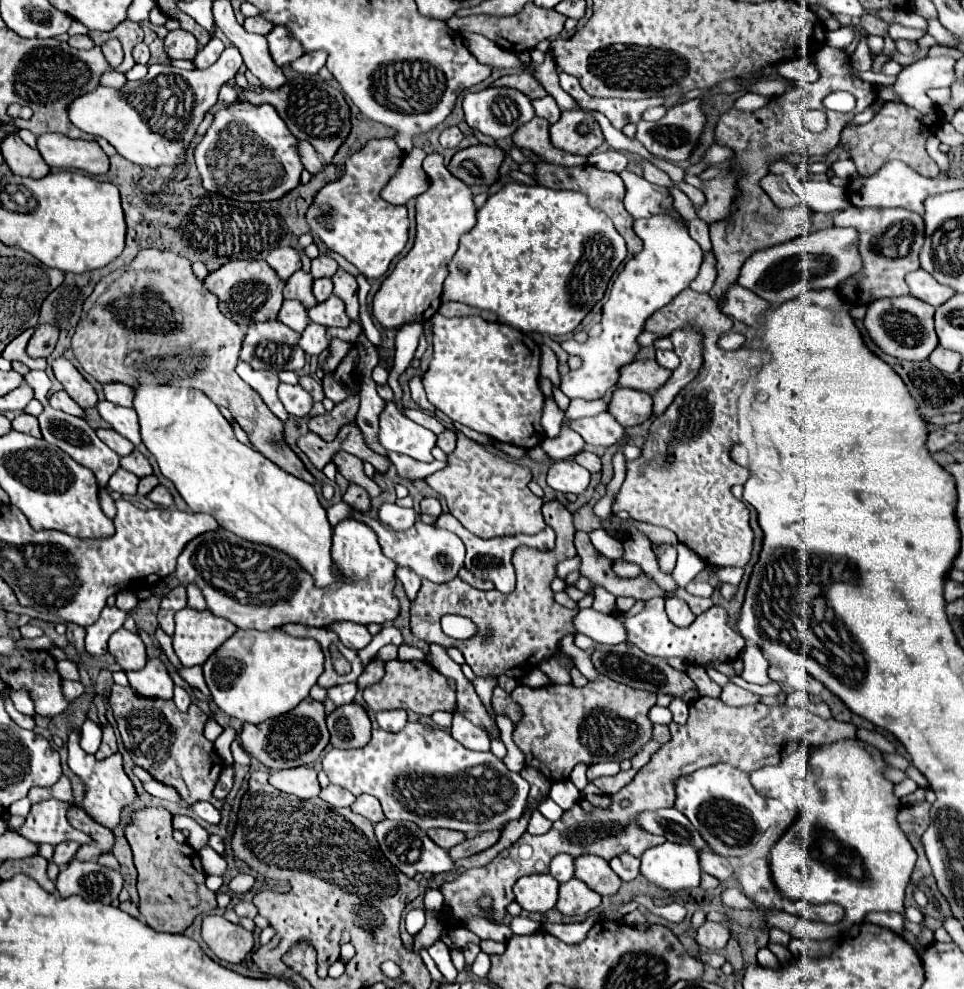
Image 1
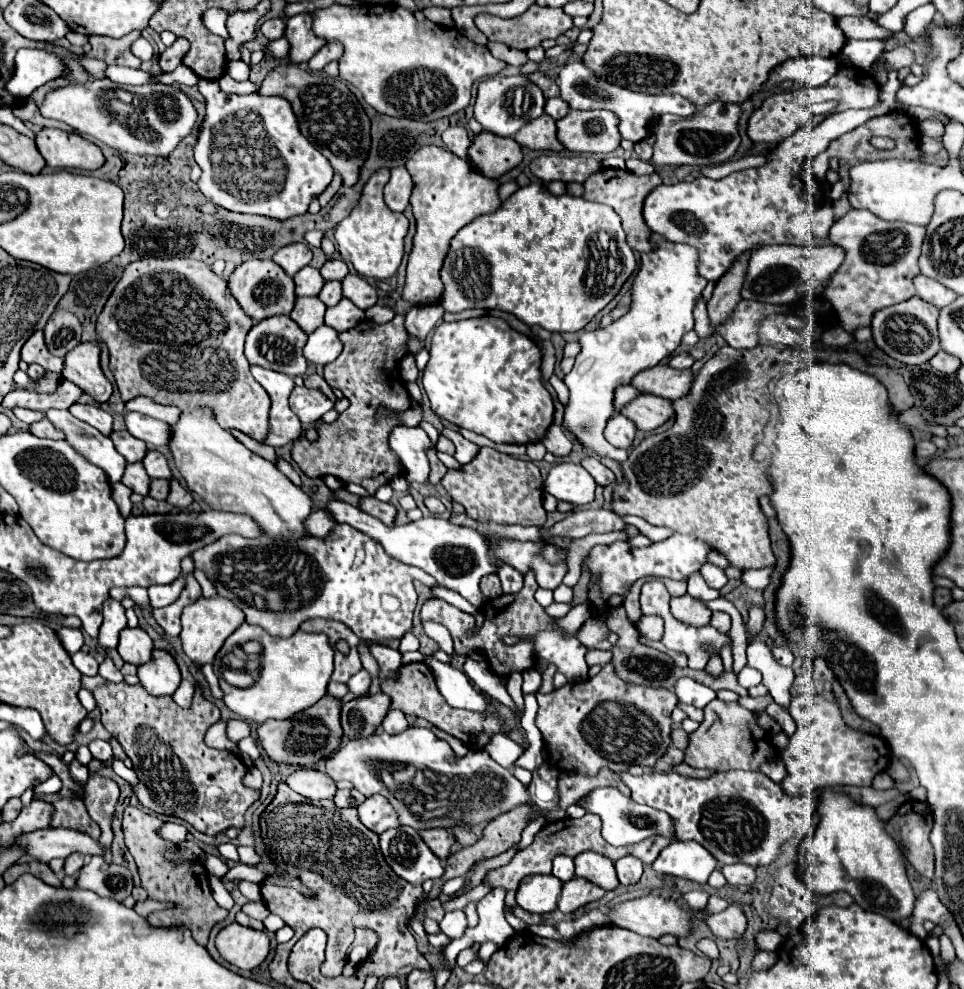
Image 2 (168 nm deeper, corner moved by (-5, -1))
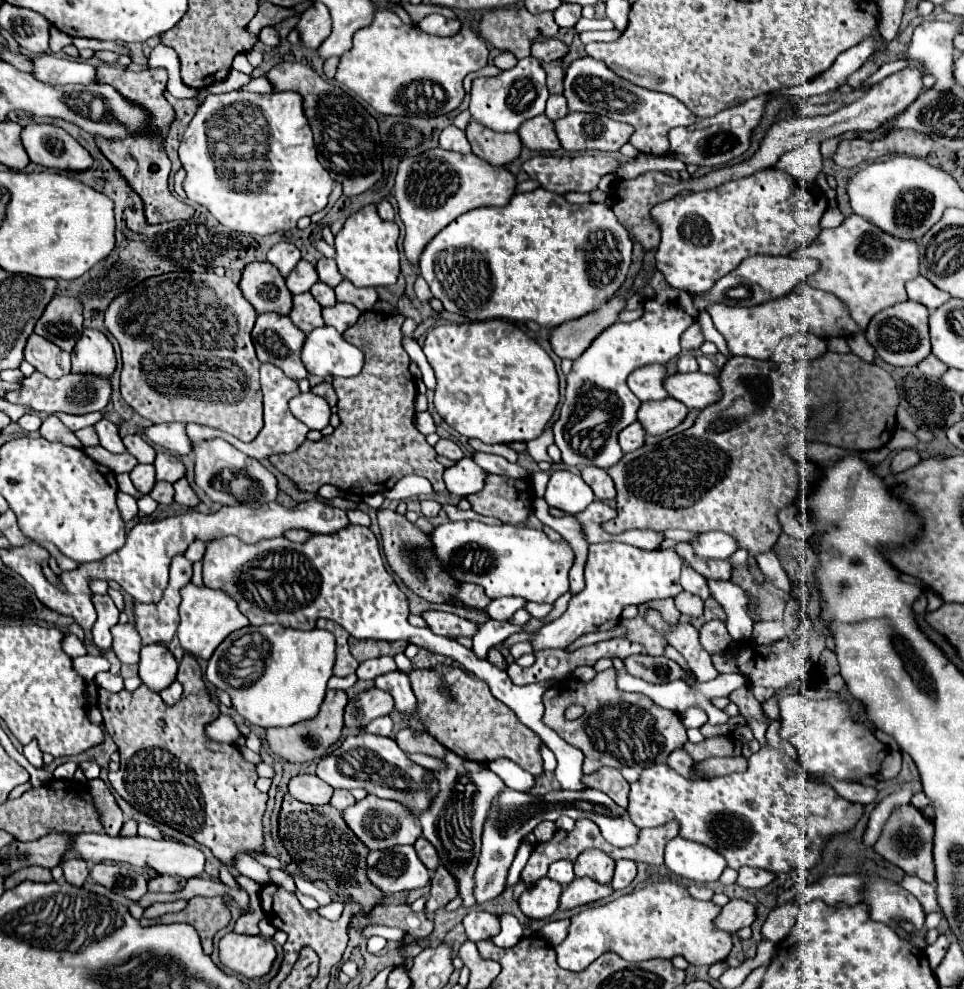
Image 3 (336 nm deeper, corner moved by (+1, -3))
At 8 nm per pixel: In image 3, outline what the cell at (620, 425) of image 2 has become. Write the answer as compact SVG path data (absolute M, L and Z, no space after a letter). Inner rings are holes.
M634 422L630 424L628 428L624 428L618 436L620 440L620 446L624 452L632 452L632 450L638 450L640 446L644 446L646 442L646 430L642 428L640 422Z

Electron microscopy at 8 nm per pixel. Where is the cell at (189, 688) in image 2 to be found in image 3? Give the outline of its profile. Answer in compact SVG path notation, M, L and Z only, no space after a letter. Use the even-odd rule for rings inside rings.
M174 682L172 686L168 686L168 688L164 688L164 690L160 692L162 700L164 700L168 706L176 704L176 702L180 700L180 694L182 694L182 684L180 684L180 682Z

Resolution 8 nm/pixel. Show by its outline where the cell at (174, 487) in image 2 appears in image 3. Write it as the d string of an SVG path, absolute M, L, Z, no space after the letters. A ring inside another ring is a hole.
M182 478L178 484L174 484L174 490L176 490L174 500L178 504L184 504L184 506L190 506L190 508L200 504L200 498L196 496L196 492L192 490L192 486L190 486L190 482L186 478Z

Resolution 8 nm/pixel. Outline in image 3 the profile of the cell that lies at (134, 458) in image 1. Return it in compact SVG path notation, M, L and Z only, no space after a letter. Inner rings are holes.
M160 452L156 456L156 478L158 480L166 480L166 482L178 482L184 474L186 474L186 468L184 464L170 452Z

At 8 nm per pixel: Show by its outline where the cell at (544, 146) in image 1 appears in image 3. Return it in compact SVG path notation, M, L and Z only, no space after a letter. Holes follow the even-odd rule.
M540 114L538 118L532 118L530 122L524 122L518 128L518 134L522 138L522 144L528 146L530 150L554 152L554 150L560 148L560 140L556 136L554 122L546 114Z

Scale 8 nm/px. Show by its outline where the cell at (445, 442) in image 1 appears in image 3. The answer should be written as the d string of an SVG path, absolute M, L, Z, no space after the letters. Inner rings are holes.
M440 440L434 448L436 448L436 452L440 456L448 456L450 460L462 460L464 458L460 446L456 442L452 442L452 440Z

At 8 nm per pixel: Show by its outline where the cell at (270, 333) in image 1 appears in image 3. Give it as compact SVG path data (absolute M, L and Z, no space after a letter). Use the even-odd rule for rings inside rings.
M260 314L252 330L252 338L260 362L278 366L294 380L308 376L300 360L300 350L306 334L294 326L288 316Z

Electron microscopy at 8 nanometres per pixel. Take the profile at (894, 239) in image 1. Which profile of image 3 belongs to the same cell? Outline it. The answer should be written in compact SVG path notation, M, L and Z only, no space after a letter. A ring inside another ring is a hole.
M858 214L848 216L838 228L822 230L818 240L810 246L802 246L790 254L792 258L814 258L820 262L820 270L810 274L806 282L812 288L832 292L846 302L850 316L860 328L866 328L870 318L898 302L908 300L904 284L918 276L918 246L900 238L890 238L882 230L874 228Z

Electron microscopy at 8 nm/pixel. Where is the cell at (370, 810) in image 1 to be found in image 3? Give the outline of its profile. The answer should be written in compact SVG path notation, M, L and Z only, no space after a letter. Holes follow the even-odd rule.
M366 796L364 800L346 808L342 812L342 818L368 850L390 850L398 844L414 844L422 834L420 824L416 824L416 816L410 814L406 806L394 800L382 800L378 796Z

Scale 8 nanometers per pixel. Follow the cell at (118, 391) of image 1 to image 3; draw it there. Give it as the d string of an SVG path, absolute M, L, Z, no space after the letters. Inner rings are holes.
M262 364L260 366L260 384L262 384L262 394L264 394L264 428L260 430L260 434L252 442L246 444L246 442L230 436L228 432L222 432L222 430L216 430L216 428L198 426L198 424L188 424L190 438L194 442L204 442L204 440L210 440L210 438L222 438L222 440L230 442L234 448L238 448L240 452L248 454L254 460L262 460L262 458L268 458L272 454L288 454L288 452L294 452L306 440L306 434L308 434L308 428L300 420L296 420L292 416L290 408L288 408L288 400L300 392L298 390L298 384L296 384L296 380L288 378L274 364Z

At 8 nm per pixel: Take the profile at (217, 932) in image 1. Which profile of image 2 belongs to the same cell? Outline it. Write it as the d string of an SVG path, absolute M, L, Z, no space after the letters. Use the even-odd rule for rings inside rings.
M232 922L218 932L216 948L226 962L238 966L240 970L252 970L268 956L270 940L260 930Z

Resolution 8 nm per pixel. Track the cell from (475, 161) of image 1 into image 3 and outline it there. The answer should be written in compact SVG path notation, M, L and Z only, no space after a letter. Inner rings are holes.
M472 120L466 126L466 136L472 144L472 152L478 158L484 158L486 162L490 162L492 166L510 164L520 156L520 150L522 150L522 142L516 132L514 134L496 132L476 120Z

